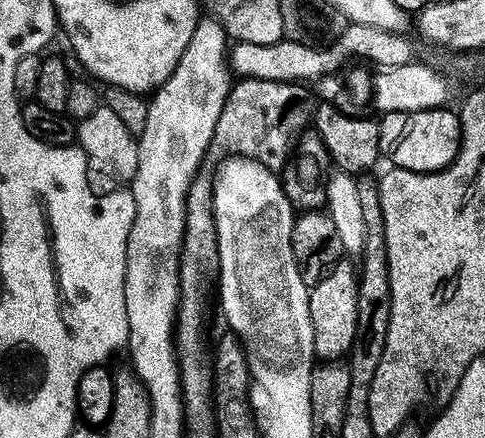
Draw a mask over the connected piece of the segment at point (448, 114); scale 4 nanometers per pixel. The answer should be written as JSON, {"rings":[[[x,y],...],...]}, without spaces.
{"rings":[[[450,108],[412,112],[386,110],[383,115],[378,122],[380,148],[385,157],[390,157],[391,167],[431,174],[434,170],[443,170],[457,156],[462,143],[462,119]]]}

